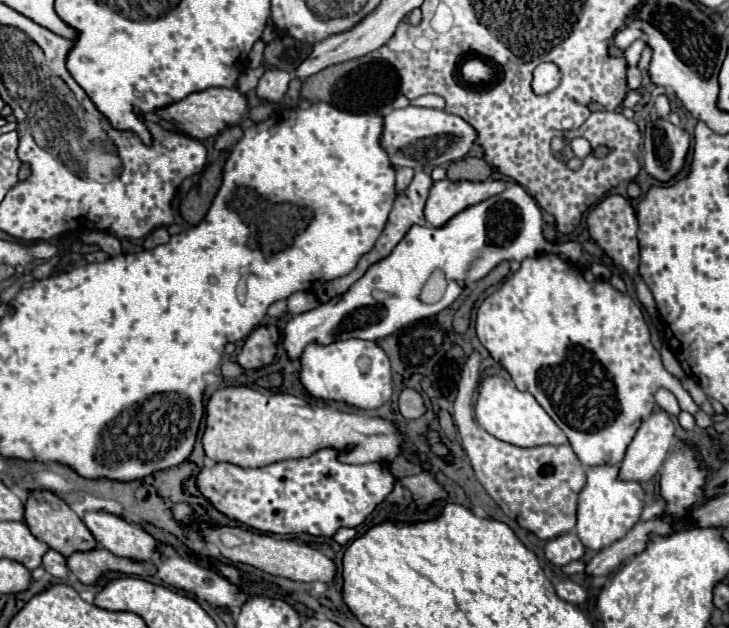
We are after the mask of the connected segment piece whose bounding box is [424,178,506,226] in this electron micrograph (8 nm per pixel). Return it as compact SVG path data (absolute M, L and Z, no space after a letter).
M446 178L446 180L434 182L424 208L424 216L432 226L446 224L452 216L456 216L456 212L462 212L464 208L478 204L480 200L486 200L488 196L500 194L504 188L506 188L504 180L452 182Z

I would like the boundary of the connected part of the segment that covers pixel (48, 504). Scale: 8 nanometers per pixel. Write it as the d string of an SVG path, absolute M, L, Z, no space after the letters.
M30 492L26 500L26 524L38 540L46 542L52 550L60 552L62 556L70 556L74 552L88 552L98 546L96 538L86 528L86 524L74 514L74 510L68 508L64 500L60 500L52 492Z

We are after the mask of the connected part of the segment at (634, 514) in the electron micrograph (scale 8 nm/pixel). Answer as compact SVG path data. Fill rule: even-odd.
M614 466L588 468L586 476L586 486L578 496L576 534L586 548L598 552L624 538L626 532L640 520L640 514L644 510L644 490L638 482L618 480L618 470Z

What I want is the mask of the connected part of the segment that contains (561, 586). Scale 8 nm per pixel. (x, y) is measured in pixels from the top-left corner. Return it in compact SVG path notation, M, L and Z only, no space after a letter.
M562 580L562 582L558 582L558 584L556 584L556 594L558 594L562 600L570 602L570 604L582 604L582 602L586 600L586 590L584 590L580 584L572 582L572 580Z

